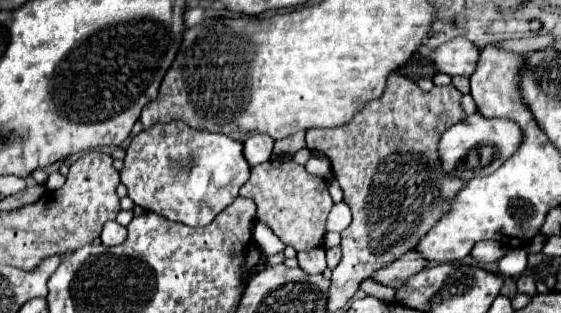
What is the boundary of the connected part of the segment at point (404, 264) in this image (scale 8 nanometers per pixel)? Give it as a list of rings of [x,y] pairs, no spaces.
[[[407,251],[405,255],[401,255],[395,263],[383,267],[383,269],[377,269],[373,273],[373,281],[385,285],[385,287],[401,287],[411,275],[419,273],[423,267],[425,267],[425,259],[417,253],[417,251]]]

